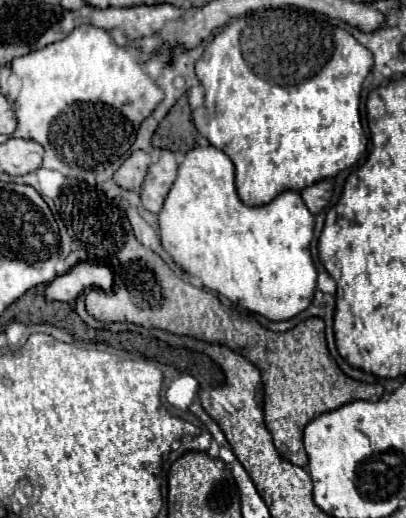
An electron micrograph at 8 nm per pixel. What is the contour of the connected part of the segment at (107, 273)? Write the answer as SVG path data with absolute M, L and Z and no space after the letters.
M80 262L70 272L58 276L46 288L46 298L60 300L60 302L72 302L88 288L110 290L113 285L114 274L110 268L92 264L92 262Z

